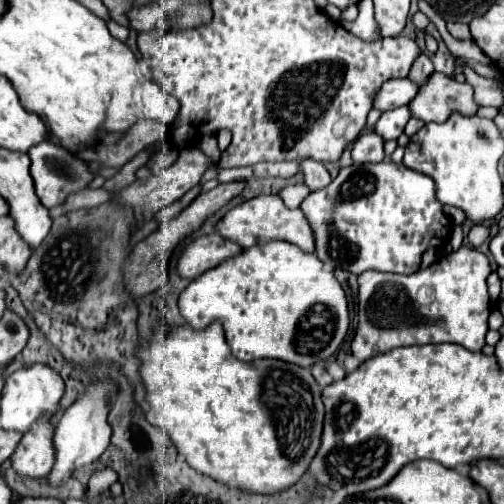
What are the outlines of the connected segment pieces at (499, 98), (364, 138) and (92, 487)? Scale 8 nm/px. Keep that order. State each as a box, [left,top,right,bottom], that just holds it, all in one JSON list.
[[461,65,503,107],[351,133,383,163],[89,469,117,493]]

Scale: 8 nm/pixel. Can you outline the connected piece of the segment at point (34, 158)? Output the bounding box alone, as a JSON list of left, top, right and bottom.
[27,141,93,209]

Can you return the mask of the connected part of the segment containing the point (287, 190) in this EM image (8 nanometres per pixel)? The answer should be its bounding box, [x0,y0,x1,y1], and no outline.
[279,183,309,209]

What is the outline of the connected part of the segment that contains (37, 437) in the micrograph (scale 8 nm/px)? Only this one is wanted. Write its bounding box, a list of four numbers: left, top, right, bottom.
[11,425,53,479]

